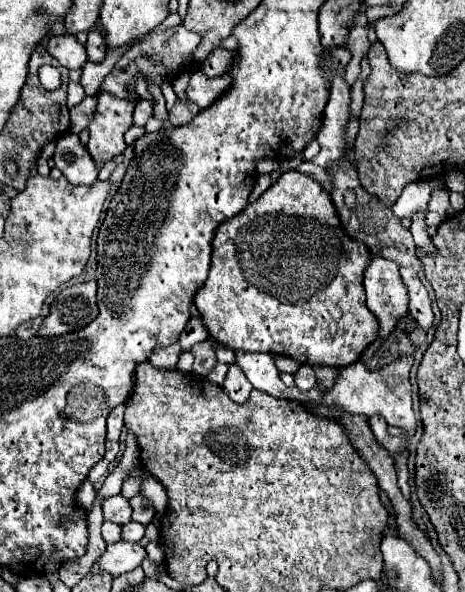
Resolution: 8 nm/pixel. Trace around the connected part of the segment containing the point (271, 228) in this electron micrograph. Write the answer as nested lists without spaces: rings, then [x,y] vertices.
[[[285,171],[255,203],[249,203],[241,213],[227,219],[219,227],[219,233],[215,233],[213,253],[211,253],[211,271],[209,271],[209,277],[207,277],[203,289],[197,291],[197,295],[195,295],[195,307],[201,313],[201,321],[209,333],[209,337],[215,339],[217,343],[229,347],[235,353],[237,351],[241,351],[241,353],[273,353],[273,355],[297,359],[299,363],[307,363],[313,367],[315,365],[347,367],[347,365],[355,363],[361,357],[361,353],[367,349],[367,345],[371,345],[377,339],[379,321],[367,309],[365,291],[363,291],[363,271],[367,267],[367,259],[371,259],[371,253],[367,251],[367,247],[363,247],[363,243],[351,241],[351,237],[345,233],[343,225],[337,219],[333,201],[321,189],[321,185],[317,181],[313,181],[311,177],[301,175],[297,171]]]

